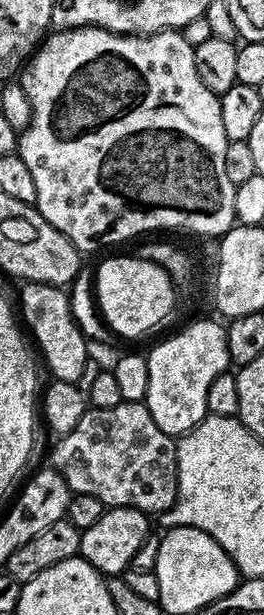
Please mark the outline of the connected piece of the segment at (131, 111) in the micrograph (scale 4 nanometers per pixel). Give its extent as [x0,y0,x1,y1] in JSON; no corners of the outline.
[18,26,237,252]

